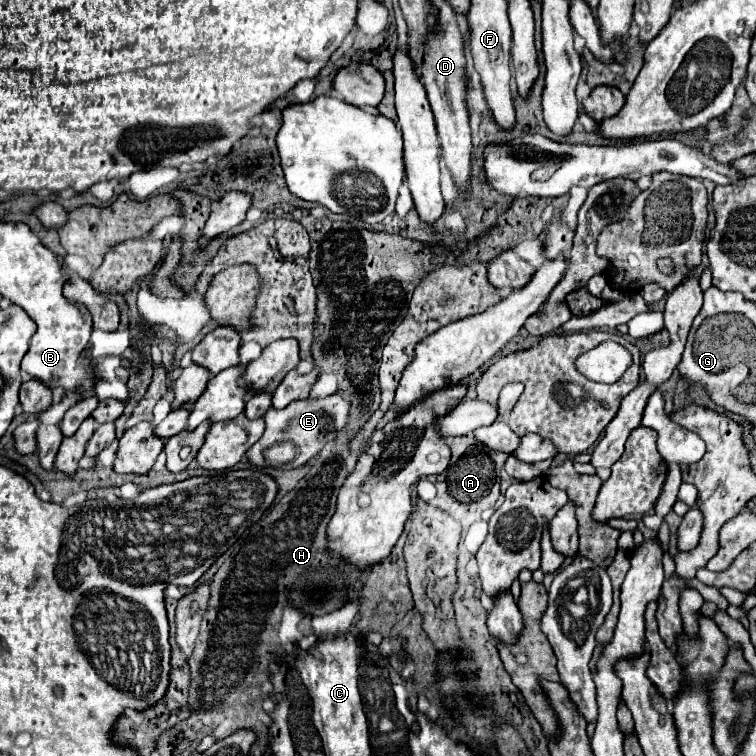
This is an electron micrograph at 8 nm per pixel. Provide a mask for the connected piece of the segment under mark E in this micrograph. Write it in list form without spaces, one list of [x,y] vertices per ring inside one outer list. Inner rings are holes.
[[[334,392],[326,398],[306,398],[306,400],[294,400],[292,404],[288,404],[282,410],[270,408],[264,414],[266,420],[266,430],[262,434],[262,438],[248,450],[248,458],[254,466],[264,468],[268,466],[268,460],[264,458],[264,450],[278,444],[278,442],[292,442],[296,446],[296,458],[292,462],[286,464],[286,468],[298,468],[304,466],[312,456],[316,456],[328,442],[332,442],[336,438],[336,434],[346,426],[348,422],[348,414],[350,414],[350,400],[346,400],[340,392]]]

